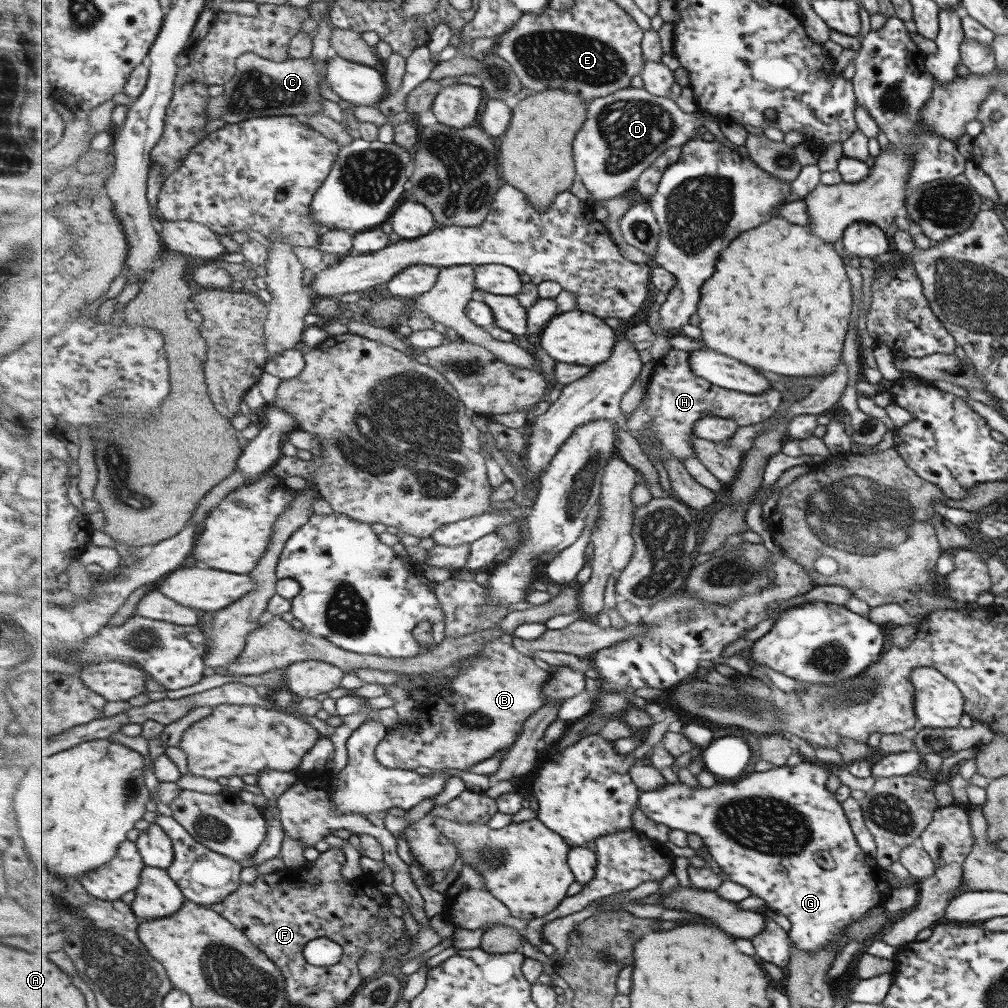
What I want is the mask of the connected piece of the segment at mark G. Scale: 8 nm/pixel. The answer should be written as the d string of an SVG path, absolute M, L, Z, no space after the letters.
M807 759L794 766L774 766L765 772L755 772L741 780L736 779L737 782L731 782L731 780L718 782L709 788L700 787L699 784L691 787L680 781L665 783L664 787L657 788L657 790L642 792L639 804L643 812L651 817L651 820L657 821L659 824L666 824L672 829L681 829L690 834L702 836L710 855L719 864L726 878L745 886L751 894L765 900L767 908L789 918L791 922L789 937L793 943L805 953L815 953L815 951L823 951L823 947L829 941L839 941L847 926L856 922L857 918L861 914L867 913L872 906L883 904L891 892L891 886L886 880L886 871L875 862L873 857L863 853L863 848L859 847L859 836L855 836L855 828L851 828L851 820L847 820L847 812L843 812L843 800L839 800L839 792L831 792L833 767L831 763L815 763L815 760Z

